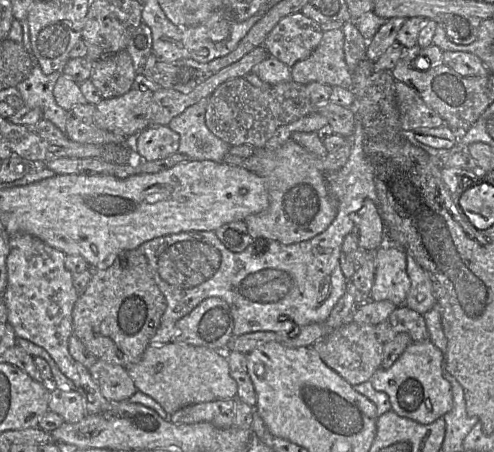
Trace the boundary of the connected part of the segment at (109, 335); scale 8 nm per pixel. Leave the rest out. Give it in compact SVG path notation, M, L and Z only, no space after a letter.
M140 249L124 251L104 270L94 270L72 311L73 335L98 359L129 367L143 355L160 326L166 299L149 273Z

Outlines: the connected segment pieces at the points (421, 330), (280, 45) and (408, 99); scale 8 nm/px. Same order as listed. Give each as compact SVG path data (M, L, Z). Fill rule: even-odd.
M406 304L397 306L385 320L375 325L375 332L383 344L400 333L408 333L412 342L430 338L423 315Z
M299 12L282 18L267 35L262 47L271 57L291 67L312 54L322 35L320 24Z
M395 81L396 103L402 130L436 128L446 125L443 118L427 106L412 87Z

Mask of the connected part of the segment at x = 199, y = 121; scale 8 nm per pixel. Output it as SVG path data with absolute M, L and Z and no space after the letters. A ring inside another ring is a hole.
M201 99L174 117L168 127L180 137L179 153L187 155L191 160L223 163L230 145L217 138L207 128L205 123L207 105L208 99Z

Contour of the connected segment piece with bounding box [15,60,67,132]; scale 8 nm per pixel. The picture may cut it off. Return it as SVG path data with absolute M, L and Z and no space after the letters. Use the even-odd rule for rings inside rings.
M35 60L32 73L15 88L19 90L26 107L39 108L42 119L49 120L64 132L67 111L55 101L53 89L62 71L44 74Z

